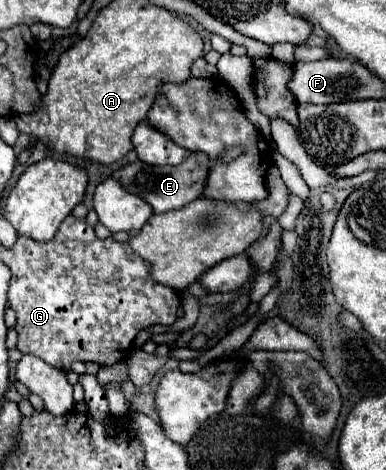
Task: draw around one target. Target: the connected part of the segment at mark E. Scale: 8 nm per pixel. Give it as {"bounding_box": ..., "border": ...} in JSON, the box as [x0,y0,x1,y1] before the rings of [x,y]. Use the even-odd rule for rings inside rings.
{"bounding_box":[113,152,211,212],"border":[[[193,152],[189,158],[185,158],[185,162],[177,164],[177,166],[149,166],[149,164],[137,160],[133,164],[127,164],[127,166],[115,170],[113,178],[119,180],[121,186],[125,186],[125,190],[129,190],[129,192],[137,194],[139,198],[143,198],[145,202],[149,202],[153,212],[169,212],[169,210],[179,210],[179,208],[187,206],[189,202],[193,202],[195,198],[203,196],[209,168],[211,168],[209,156],[205,152]]]}

